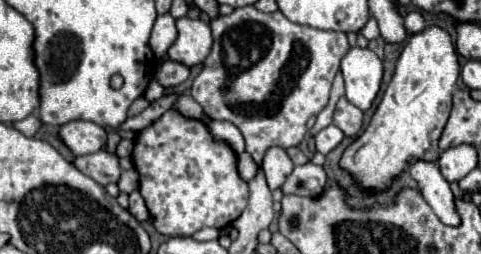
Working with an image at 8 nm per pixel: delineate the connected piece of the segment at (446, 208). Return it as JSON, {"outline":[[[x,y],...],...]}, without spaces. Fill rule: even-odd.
{"outline":[[[415,162],[409,174],[419,182],[425,202],[433,208],[439,220],[447,226],[459,226],[459,212],[457,212],[457,198],[449,186],[449,182],[441,176],[437,164],[429,162]]]}

